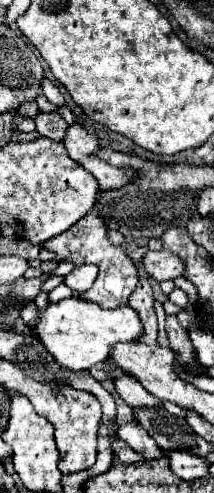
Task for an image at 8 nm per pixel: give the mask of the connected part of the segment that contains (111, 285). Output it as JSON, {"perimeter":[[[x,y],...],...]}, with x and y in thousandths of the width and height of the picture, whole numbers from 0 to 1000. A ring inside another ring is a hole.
{"perimeter":[[[411,432],[411,440],[374,448],[374,456],[346,456],[336,465],[318,465],[318,473],[280,473],[280,481],[252,481],[243,489],[215,489],[196,501],[215,509],[243,509],[271,521],[271,529],[318,529],[318,533],[336,529],[346,538],[393,538],[393,533],[458,538],[467,546],[458,566],[439,570],[430,586],[374,594],[374,606],[439,611],[486,627],[542,627],[542,623],[598,619],[598,602],[636,586],[636,574],[645,574],[636,538],[570,501],[533,501],[505,489],[495,456],[449,432]]]}

